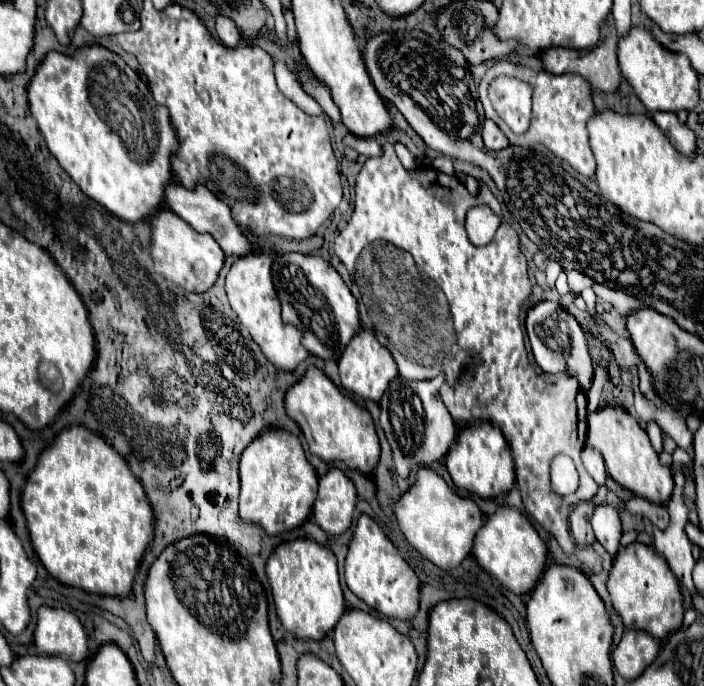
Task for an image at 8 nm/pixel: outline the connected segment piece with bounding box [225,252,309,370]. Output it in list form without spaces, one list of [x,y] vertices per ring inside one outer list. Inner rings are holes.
[[[251,252],[239,258],[227,274],[225,290],[227,290],[227,298],[233,312],[239,316],[241,324],[249,330],[251,338],[259,344],[265,358],[279,370],[295,370],[309,356],[309,352],[301,344],[299,330],[295,330],[295,326],[287,324],[281,318],[281,302],[279,302],[279,296],[275,294],[271,264],[273,260],[269,254]]]

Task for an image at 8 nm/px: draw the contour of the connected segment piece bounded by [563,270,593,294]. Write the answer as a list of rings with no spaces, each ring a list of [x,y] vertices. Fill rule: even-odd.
[[[563,270],[563,272],[567,274],[567,282],[569,282],[569,288],[571,288],[571,292],[575,292],[575,294],[583,292],[585,288],[589,288],[589,286],[593,284],[593,280],[591,280],[589,276],[581,274],[581,272],[575,272],[575,270]]]

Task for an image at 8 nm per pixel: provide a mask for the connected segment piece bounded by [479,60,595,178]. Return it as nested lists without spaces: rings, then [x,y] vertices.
[[[501,60],[495,62],[485,78],[479,84],[479,98],[485,106],[485,114],[505,132],[505,122],[495,114],[489,98],[487,98],[487,88],[489,84],[497,78],[497,76],[513,76],[513,78],[523,78],[531,88],[533,88],[533,120],[529,126],[529,134],[537,144],[543,144],[545,148],[549,148],[555,156],[563,158],[565,162],[569,162],[581,176],[585,178],[593,178],[595,176],[595,158],[593,152],[589,148],[589,140],[587,140],[587,120],[591,116],[595,116],[595,106],[591,100],[591,84],[575,74],[549,74],[545,70],[533,70],[533,68],[525,68],[519,66],[511,60]]]

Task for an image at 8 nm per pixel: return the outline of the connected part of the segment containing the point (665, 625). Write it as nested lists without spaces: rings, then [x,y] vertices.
[[[633,542],[619,548],[613,568],[609,572],[607,590],[613,608],[619,612],[625,628],[647,630],[653,638],[663,640],[665,636],[677,632],[683,622],[683,600],[677,578],[671,574],[667,562],[657,554],[653,546]]]

